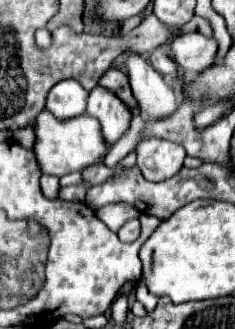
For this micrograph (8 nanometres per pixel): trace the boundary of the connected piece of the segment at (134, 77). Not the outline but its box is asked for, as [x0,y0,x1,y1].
[125,54,175,118]

